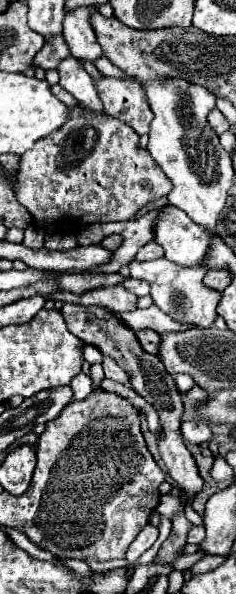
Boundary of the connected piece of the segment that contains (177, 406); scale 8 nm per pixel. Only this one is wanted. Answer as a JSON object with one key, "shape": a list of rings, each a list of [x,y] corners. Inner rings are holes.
{"shape":[[[64,304],[62,308],[64,320],[70,328],[70,332],[74,336],[78,336],[82,342],[96,346],[102,354],[108,354],[110,358],[116,360],[116,364],[130,376],[130,384],[132,388],[158,410],[160,416],[160,432],[158,432],[158,450],[160,456],[168,468],[168,474],[172,476],[172,480],[176,480],[178,486],[186,488],[188,494],[196,494],[202,488],[202,478],[198,474],[196,462],[192,458],[192,454],[188,452],[184,440],[182,440],[182,432],[180,432],[180,424],[182,424],[182,414],[184,414],[184,406],[180,400],[180,392],[174,384],[174,378],[166,372],[162,360],[158,356],[152,356],[148,352],[142,350],[138,338],[134,336],[134,332],[108,308],[104,306],[82,306],[82,304]]]}

